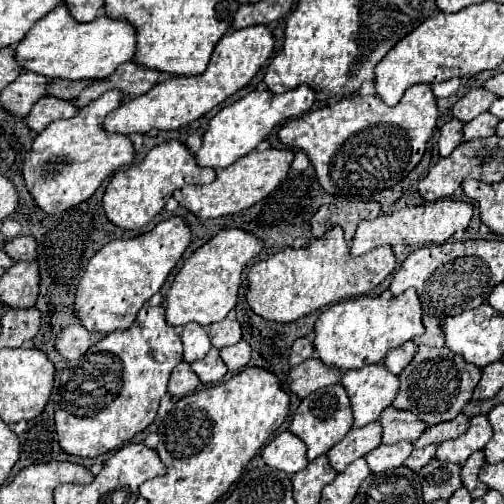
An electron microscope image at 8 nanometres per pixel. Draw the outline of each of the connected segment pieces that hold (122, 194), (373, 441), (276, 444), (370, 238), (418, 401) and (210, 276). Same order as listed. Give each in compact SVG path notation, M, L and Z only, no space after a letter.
M166 141L154 147L142 163L130 165L128 169L120 169L110 179L106 193L104 193L104 211L114 225L124 229L140 229L150 223L166 205L166 201L176 191L176 181L186 177L194 177L194 183L210 183L216 177L216 171L210 167L200 167L196 163L196 155L182 143L182 141Z
M376 421L366 427L354 427L332 451L328 451L328 461L336 471L344 471L358 457L366 457L368 451L382 443L382 425Z
M284 431L276 435L270 443L266 443L266 447L262 449L262 457L268 467L280 469L288 475L294 475L308 465L304 441L290 431Z
M438 199L434 203L426 203L426 205L418 205L418 207L406 207L400 209L392 215L380 215L372 221L360 221L358 229L356 229L356 237L354 243L350 247L350 255L358 257L364 255L380 245L434 245L434 243L444 243L446 239L450 239L458 229L466 229L470 225L474 213L474 205L472 203L462 203L462 201L452 201L452 199Z
M418 347L412 363L400 373L400 393L392 403L398 409L408 409L424 419L428 425L438 425L454 419L462 407L470 401L474 387L482 377L482 369L466 363L460 355L452 353L448 347Z
M238 227L222 229L184 261L166 295L166 321L174 327L180 327L190 321L210 325L224 319L238 301L242 271L246 269L248 261L258 257L262 249L264 241L258 235Z

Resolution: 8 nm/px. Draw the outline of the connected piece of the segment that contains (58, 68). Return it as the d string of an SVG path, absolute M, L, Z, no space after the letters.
M66 3L52 9L46 17L42 17L30 31L24 41L16 47L16 57L22 69L42 73L50 79L66 77L70 81L76 79L102 79L116 71L118 65L130 61L136 53L136 29L126 19L112 19L108 15L100 15L94 21L82 23L70 15Z

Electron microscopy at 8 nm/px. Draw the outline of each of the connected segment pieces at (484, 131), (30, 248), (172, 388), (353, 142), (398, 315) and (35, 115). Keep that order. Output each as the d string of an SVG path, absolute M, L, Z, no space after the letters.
M486 111L486 113L478 115L476 119L472 119L470 123L466 123L466 127L464 127L464 139L470 141L470 139L482 139L482 137L494 135L498 123L500 123L500 119L494 117L490 111Z
M20 235L4 245L4 251L14 261L34 261L38 255L38 241L32 235Z
M182 361L180 365L176 365L176 369L170 375L168 393L174 397L186 397L194 393L198 387L200 387L200 379L196 377L196 373L192 373L190 363Z
M428 83L412 85L398 105L388 107L374 95L346 95L334 105L290 119L278 137L290 149L304 149L324 191L346 197L372 197L402 181L422 159L438 119L436 97Z
M408 289L406 293L392 299L356 297L332 305L316 321L314 347L318 351L318 357L324 359L324 363L336 365L338 369L346 371L380 363L386 359L386 353L390 349L400 347L422 333L422 305L416 289Z
M42 97L34 107L32 111L28 113L26 117L26 123L36 131L40 133L44 127L48 127L52 121L56 119L68 119L68 117L74 117L76 113L80 111L80 107L76 105L74 99L58 99L58 97Z

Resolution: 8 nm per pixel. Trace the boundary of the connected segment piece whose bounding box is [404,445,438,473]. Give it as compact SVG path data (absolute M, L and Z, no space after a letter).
M428 445L428 447L424 447L424 449L414 449L412 455L404 461L404 465L410 467L410 469L414 469L414 471L418 473L418 471L434 457L436 449L438 449L438 445Z

